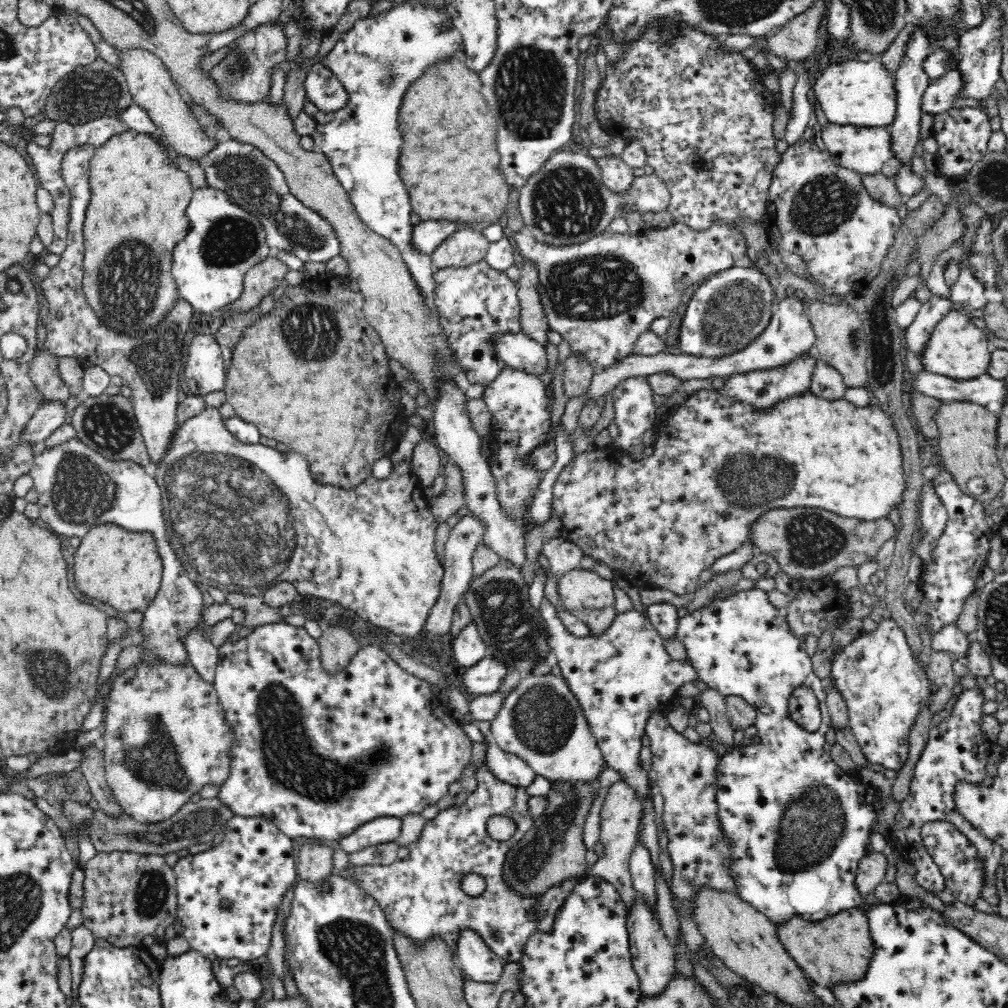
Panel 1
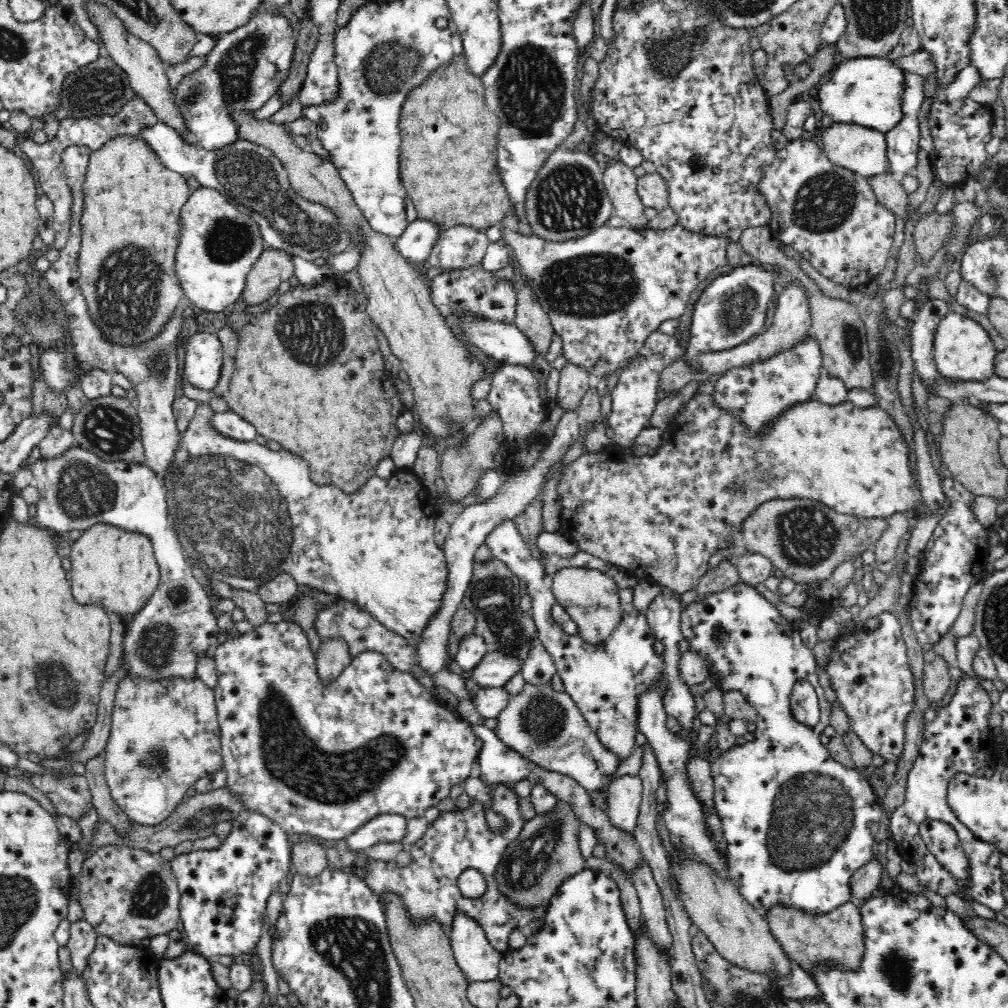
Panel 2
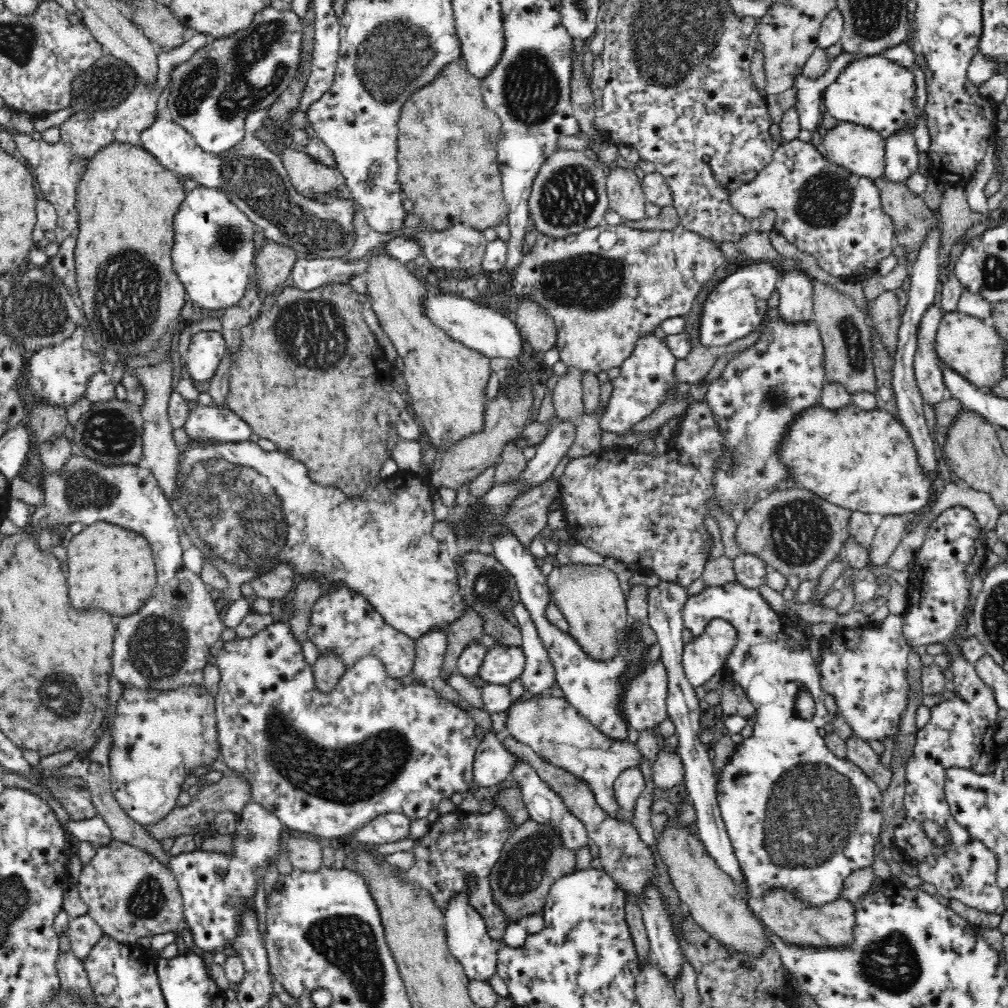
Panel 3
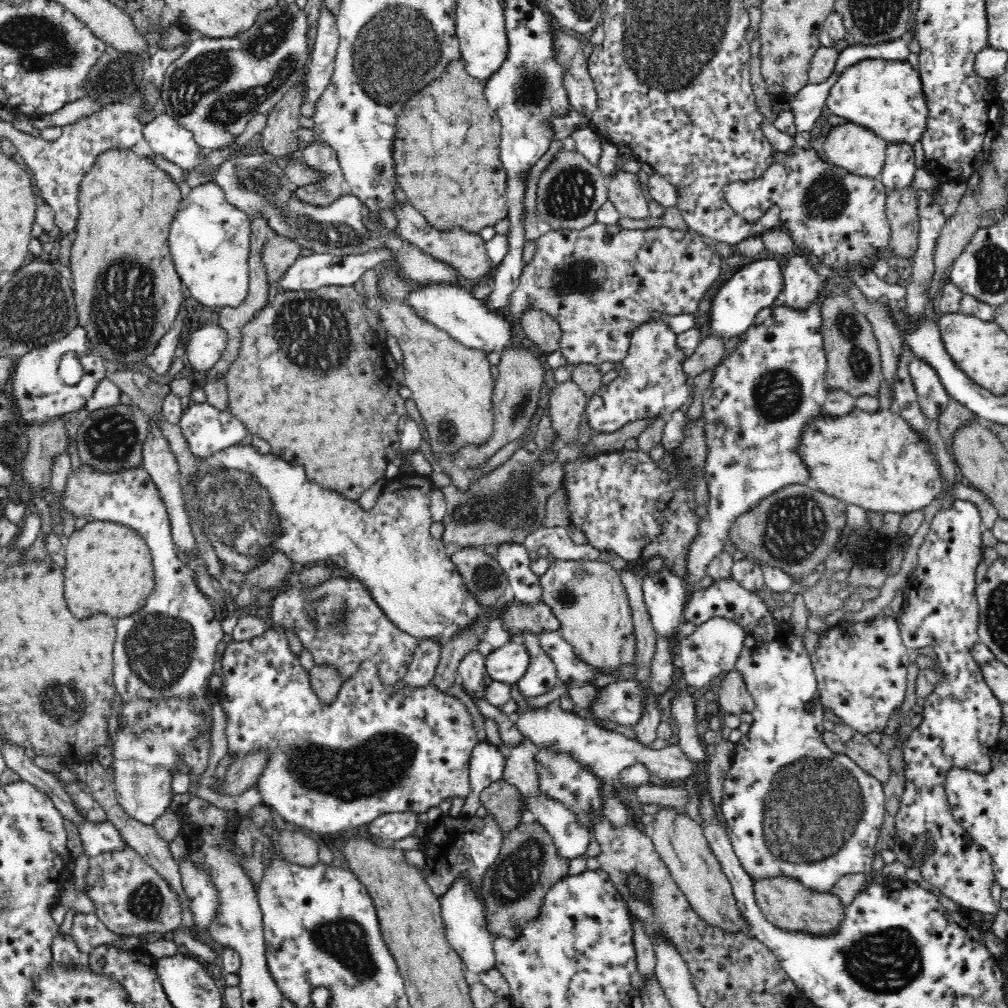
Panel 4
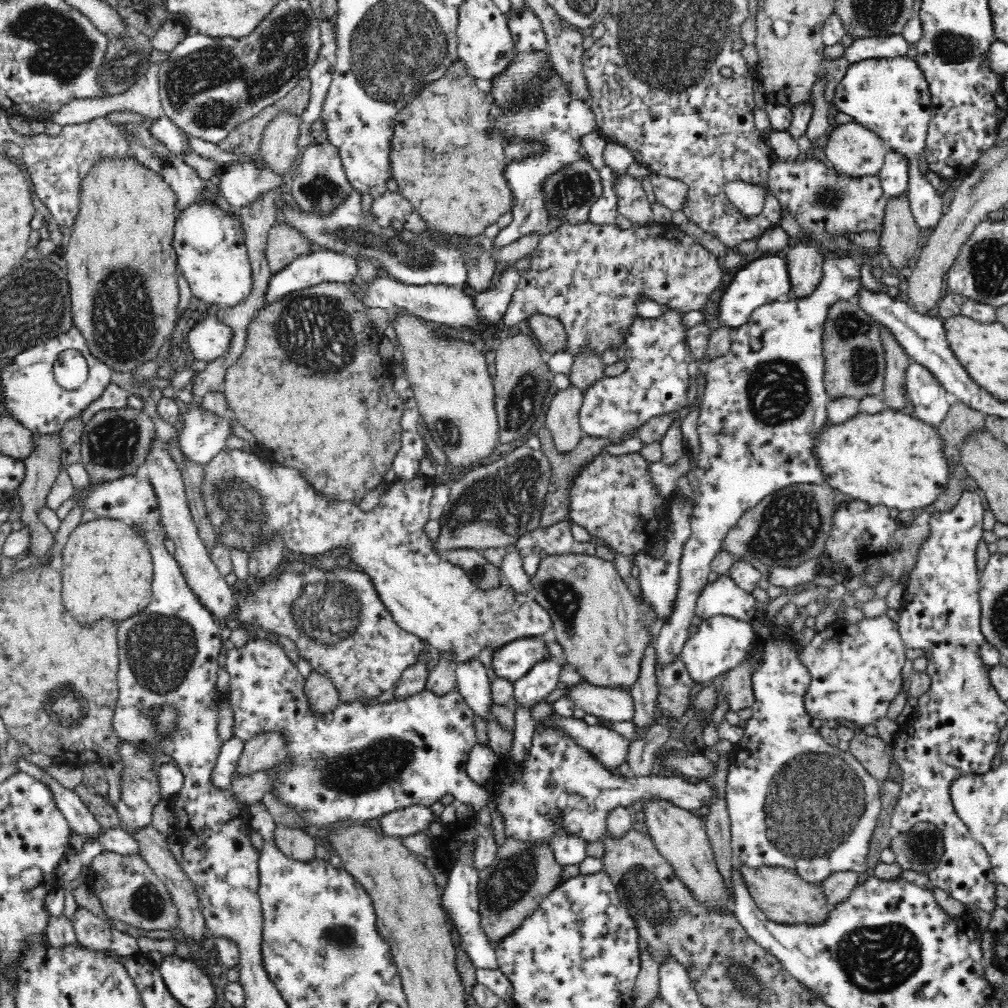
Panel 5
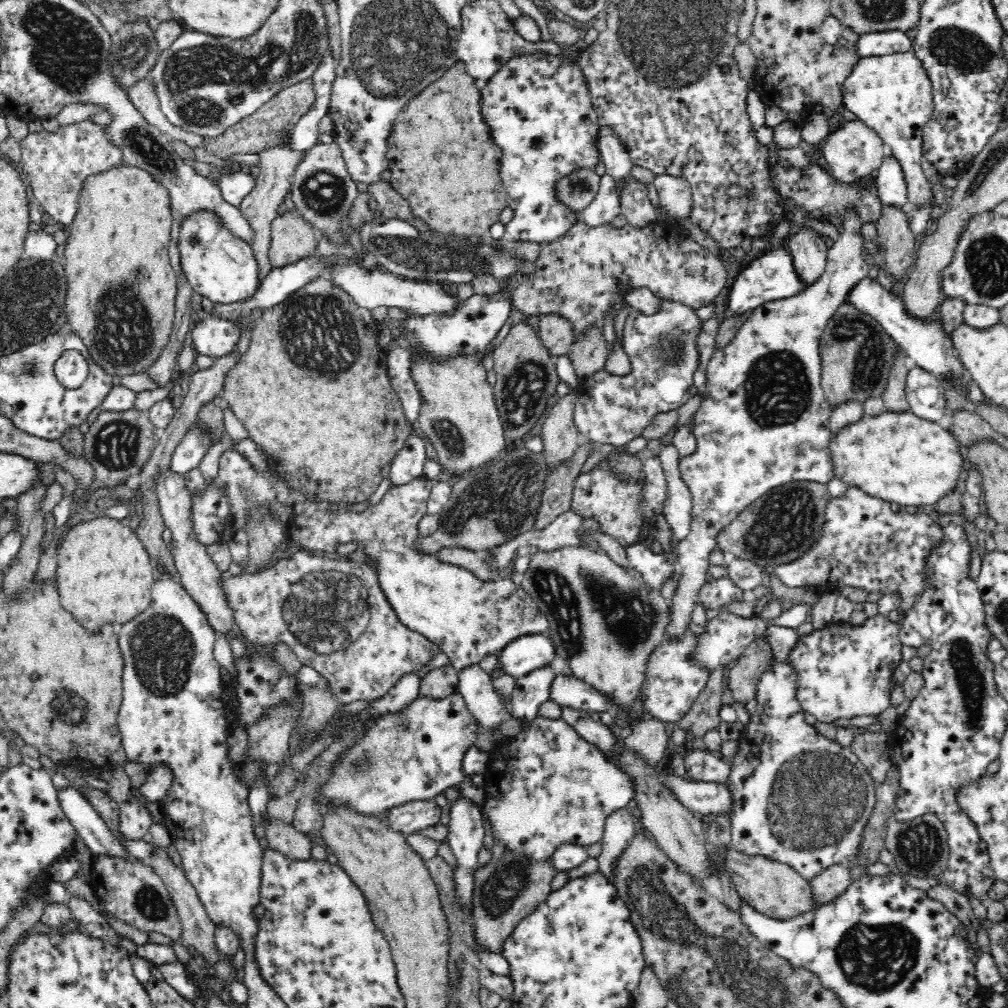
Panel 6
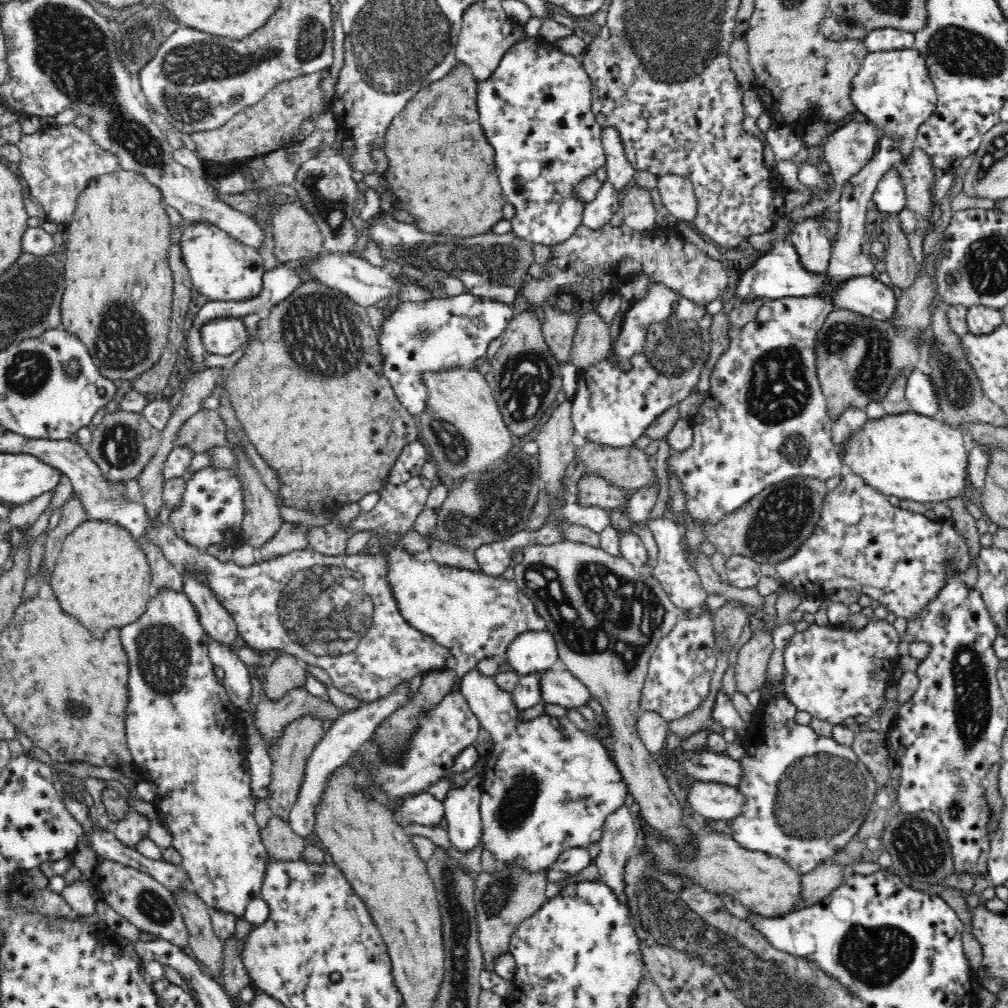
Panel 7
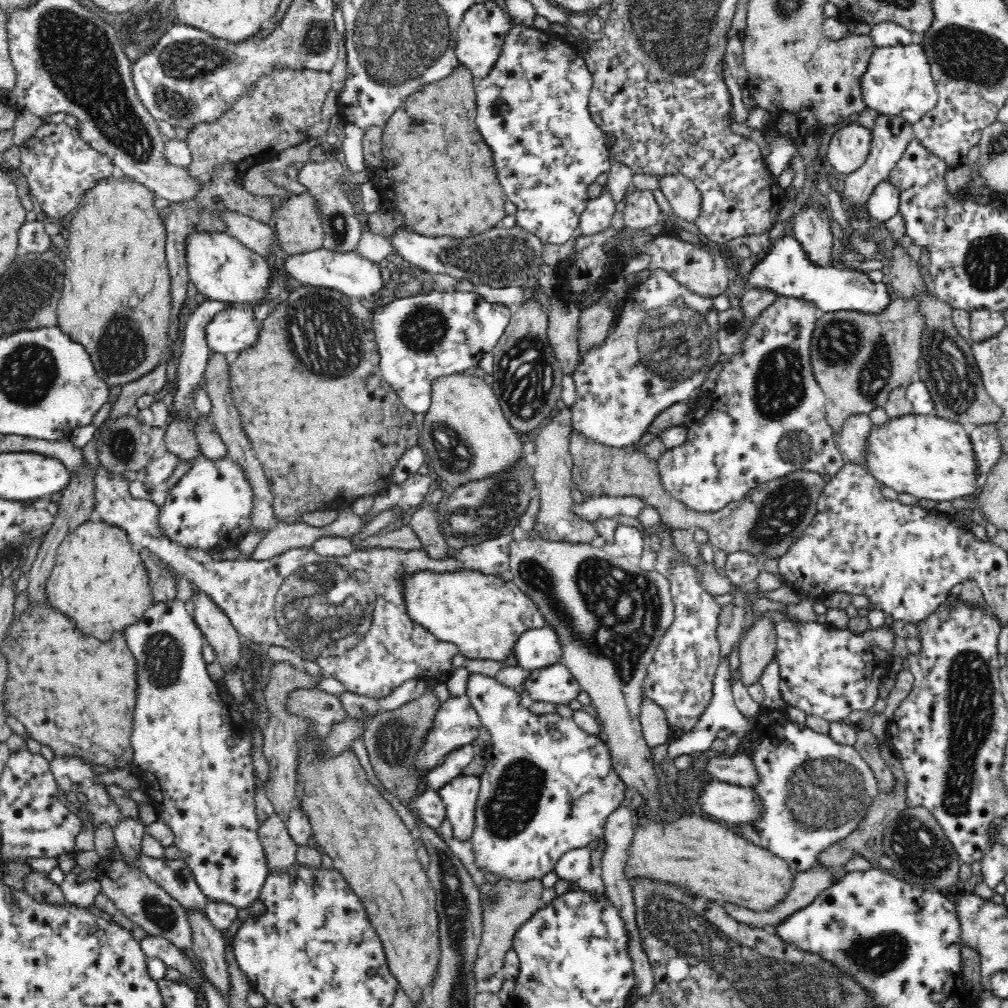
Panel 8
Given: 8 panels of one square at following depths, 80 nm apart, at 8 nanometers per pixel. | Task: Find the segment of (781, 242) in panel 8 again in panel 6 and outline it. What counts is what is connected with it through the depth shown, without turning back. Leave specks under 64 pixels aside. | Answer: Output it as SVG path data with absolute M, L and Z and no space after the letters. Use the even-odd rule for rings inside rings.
M776 245L769 252L748 259L746 267L738 272L730 288L726 312L732 314L754 310L763 302L790 298L804 292L808 287L808 283L802 279L802 275L796 273L794 257L792 257L790 249L787 247L778 248ZM875 274L861 278L854 286L851 286L845 296L845 302L880 323L886 332L902 345L910 364L915 364L928 372L934 372L935 376L939 374L942 377L961 377L964 366L959 356L953 353L953 343L937 329L935 321L920 322L915 318L909 318L901 304L899 290L886 290Z

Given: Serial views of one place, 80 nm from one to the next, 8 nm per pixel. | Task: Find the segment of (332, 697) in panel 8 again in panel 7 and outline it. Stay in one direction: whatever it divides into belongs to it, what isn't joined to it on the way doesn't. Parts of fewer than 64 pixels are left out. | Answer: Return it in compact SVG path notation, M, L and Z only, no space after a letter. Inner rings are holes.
M306 688L290 690L279 702L262 698L257 709L249 714L250 724L258 727L266 745L270 746L287 722L313 716L320 722L338 718L342 712L328 698L315 696Z

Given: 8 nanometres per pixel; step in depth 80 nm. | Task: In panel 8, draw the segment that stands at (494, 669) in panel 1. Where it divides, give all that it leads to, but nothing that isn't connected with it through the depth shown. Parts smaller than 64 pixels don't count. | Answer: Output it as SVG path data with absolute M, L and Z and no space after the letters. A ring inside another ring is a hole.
M545 626L528 630L514 646L511 662L529 671L560 662L562 645L556 630Z

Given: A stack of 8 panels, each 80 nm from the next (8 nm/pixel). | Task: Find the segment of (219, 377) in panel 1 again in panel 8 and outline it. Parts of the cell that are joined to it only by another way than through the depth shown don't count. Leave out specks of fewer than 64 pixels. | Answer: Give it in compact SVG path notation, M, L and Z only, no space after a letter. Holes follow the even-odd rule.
M234 304L212 317L205 326L206 340L210 350L232 357L258 342L260 328L253 306Z

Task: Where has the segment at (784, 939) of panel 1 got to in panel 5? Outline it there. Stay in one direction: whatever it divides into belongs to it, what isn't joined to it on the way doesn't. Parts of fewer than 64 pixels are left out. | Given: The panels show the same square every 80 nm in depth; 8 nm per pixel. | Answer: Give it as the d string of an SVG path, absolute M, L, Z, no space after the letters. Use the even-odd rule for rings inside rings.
M734 859L733 868L737 870L739 878L743 880L745 889L758 908L774 922L781 923L817 923L825 918L825 914L831 909L816 884L806 882L798 873L780 865L750 865Z

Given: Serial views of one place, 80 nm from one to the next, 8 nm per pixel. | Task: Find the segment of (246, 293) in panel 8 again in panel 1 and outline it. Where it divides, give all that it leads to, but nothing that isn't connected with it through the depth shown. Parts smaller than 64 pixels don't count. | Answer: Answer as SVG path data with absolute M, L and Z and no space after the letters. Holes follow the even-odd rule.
M212 187L196 189L185 209L189 229L174 250L172 264L172 275L176 280L179 295L188 300L196 311L211 313L229 309L243 291L244 277L248 270L273 252L265 241L262 225L256 217L232 202L225 192Z

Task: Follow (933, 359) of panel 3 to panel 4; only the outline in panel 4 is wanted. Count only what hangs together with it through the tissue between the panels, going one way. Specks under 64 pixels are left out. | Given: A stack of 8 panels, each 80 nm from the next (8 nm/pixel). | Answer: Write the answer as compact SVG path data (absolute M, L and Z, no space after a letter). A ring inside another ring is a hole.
M918 359L910 362L908 372L921 413L926 420L938 420L940 414L946 410L950 398L937 374L924 361Z

